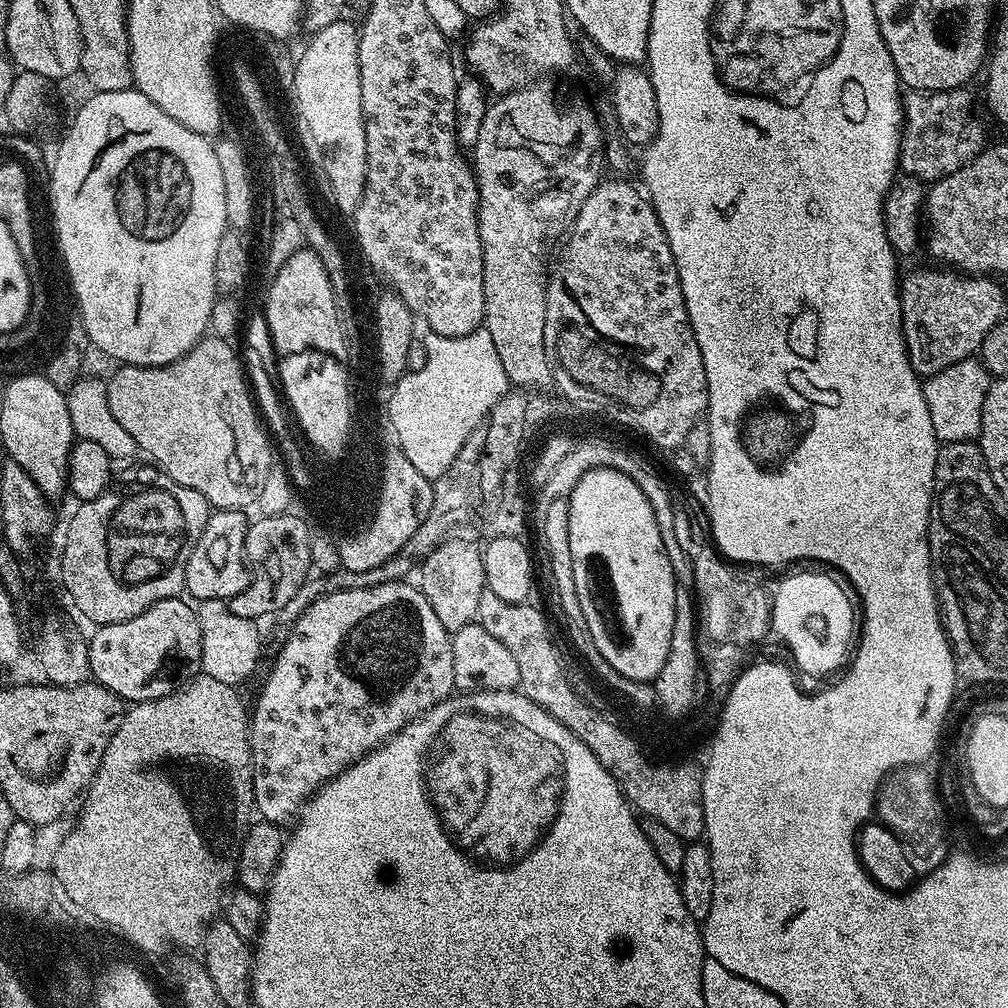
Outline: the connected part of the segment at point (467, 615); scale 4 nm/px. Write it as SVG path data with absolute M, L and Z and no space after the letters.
M441 539L437 548L418 565L418 587L420 593L430 602L438 622L442 622L449 634L476 620L478 602L486 590L484 583L484 553L481 545L468 540Z

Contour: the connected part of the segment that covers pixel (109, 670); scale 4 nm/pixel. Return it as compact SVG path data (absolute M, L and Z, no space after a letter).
M187 599L159 600L134 618L113 624L101 624L95 631L88 640L91 679L106 686L106 690L114 690L114 694L121 696L125 702L169 696L190 683L194 677L201 675L202 630L197 609Z

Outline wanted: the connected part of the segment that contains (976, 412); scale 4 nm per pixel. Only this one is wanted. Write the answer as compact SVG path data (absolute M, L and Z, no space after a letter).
M979 359L963 360L937 376L929 376L923 381L926 406L930 410L930 422L934 422L937 441L950 442L975 441L982 426L982 402L986 402L986 390L990 390L993 377L988 375Z

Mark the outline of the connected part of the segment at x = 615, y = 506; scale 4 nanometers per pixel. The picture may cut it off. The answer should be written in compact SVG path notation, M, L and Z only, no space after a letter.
M596 468L584 473L581 480L567 494L566 503L574 590L578 590L578 606L582 606L582 618L586 618L586 626L590 626L590 638L594 638L594 646L598 646L600 660L610 662L610 666L614 666L614 670L618 670L618 674L631 680L655 681L660 675L662 666L666 666L666 654L670 654L670 634L674 630L674 610L676 609L676 579L674 570L670 566L666 536L655 520L655 512L651 508L650 502L646 500L646 495L639 489L637 482L632 481L626 474L610 468Z

